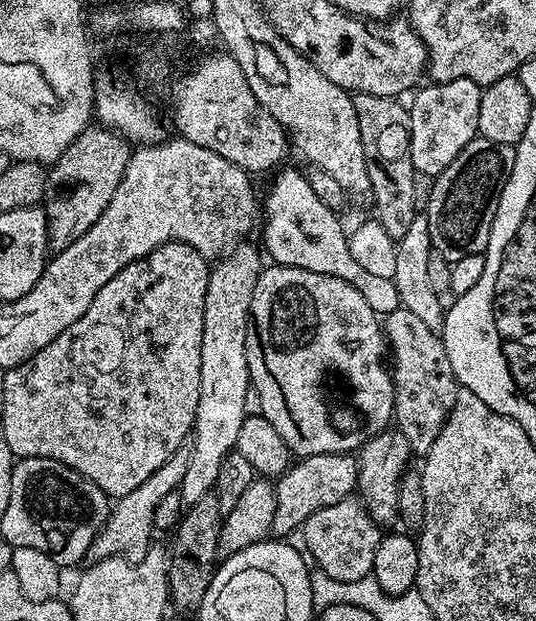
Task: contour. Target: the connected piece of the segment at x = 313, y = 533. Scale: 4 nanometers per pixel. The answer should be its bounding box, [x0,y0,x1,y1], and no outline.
[302,499,382,583]

